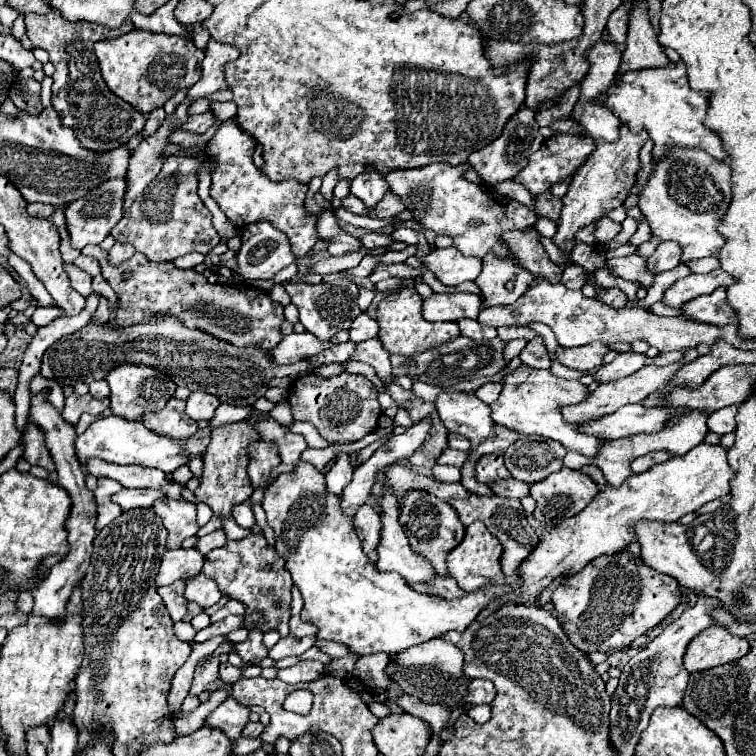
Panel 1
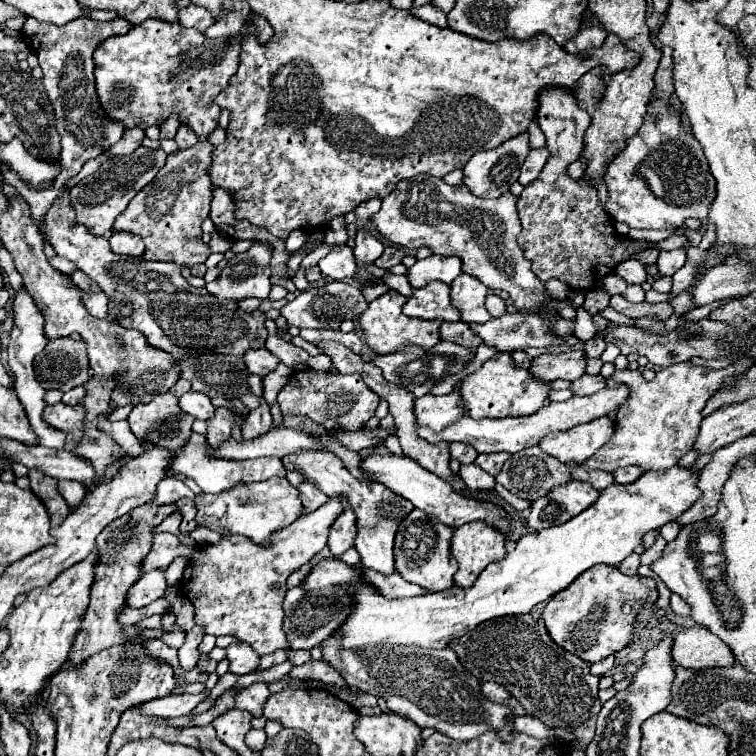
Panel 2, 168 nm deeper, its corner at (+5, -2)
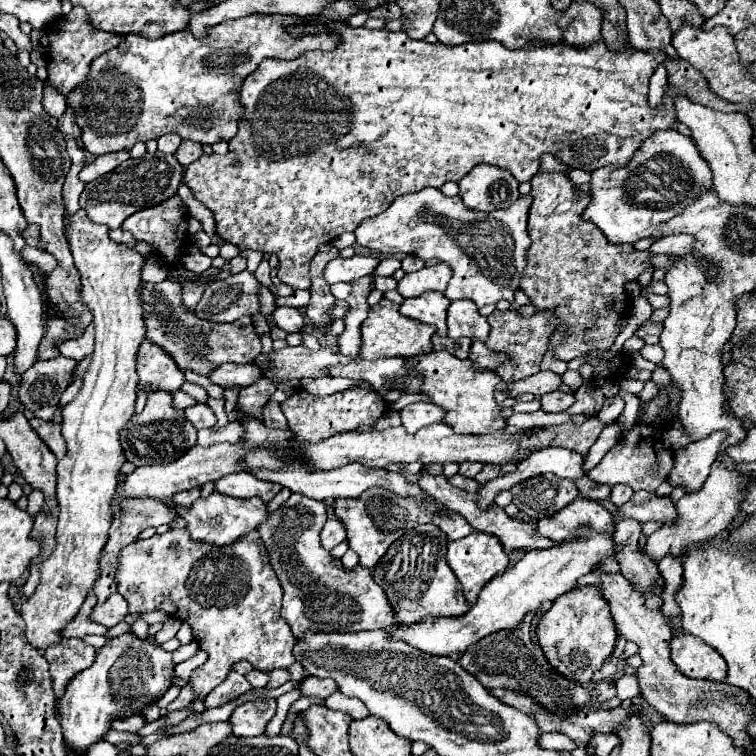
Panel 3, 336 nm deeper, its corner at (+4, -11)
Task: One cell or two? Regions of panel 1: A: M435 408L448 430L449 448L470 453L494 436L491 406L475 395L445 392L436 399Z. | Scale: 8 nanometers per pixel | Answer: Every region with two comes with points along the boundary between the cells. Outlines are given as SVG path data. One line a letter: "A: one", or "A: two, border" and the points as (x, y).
A: two, border (448, 432), (456, 431), (460, 433), (470, 443), (469, 449), (471, 451)

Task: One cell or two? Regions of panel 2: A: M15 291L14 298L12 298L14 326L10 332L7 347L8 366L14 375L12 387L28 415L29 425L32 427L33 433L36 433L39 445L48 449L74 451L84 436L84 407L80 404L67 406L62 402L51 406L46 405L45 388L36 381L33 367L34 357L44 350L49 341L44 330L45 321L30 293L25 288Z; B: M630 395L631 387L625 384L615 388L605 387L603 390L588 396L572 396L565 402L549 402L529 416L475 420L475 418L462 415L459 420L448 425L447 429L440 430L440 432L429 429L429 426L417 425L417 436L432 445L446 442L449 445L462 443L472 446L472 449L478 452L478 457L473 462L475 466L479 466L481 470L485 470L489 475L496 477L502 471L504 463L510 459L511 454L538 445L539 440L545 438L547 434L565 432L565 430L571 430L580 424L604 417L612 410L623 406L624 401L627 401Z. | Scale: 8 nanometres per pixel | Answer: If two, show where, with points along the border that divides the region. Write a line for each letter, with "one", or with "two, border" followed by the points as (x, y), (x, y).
A: two, border (47, 405), (43, 409), (42, 418), (65, 436), (63, 449)
B: two, border (478, 454), (484, 452), (507, 452), (510, 455)

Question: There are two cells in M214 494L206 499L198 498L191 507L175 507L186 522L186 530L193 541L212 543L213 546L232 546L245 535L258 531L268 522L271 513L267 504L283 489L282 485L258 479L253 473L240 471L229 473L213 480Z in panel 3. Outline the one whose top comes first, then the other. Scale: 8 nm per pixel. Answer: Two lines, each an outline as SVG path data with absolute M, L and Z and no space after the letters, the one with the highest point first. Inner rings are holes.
M246 471L223 475L221 478L213 480L212 483L214 492L239 499L261 497L267 503L283 489L282 485L258 479L256 475Z
M214 492L206 499L198 498L191 507L175 507L179 516L186 522L186 530L193 541L212 543L213 546L232 546L232 543L245 538L245 535L258 531L259 526L268 522L271 513L267 510L267 502L261 497L239 499Z

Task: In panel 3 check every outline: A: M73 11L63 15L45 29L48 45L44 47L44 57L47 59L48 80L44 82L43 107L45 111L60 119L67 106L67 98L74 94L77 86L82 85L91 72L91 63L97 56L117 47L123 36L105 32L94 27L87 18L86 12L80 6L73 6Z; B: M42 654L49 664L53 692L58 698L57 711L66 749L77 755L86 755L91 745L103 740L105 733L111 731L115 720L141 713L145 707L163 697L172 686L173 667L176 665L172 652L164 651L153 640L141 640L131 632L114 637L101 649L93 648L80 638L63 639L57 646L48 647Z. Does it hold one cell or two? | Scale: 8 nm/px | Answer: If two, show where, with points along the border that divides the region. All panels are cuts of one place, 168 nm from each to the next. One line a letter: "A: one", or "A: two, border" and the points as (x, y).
A: two, border (48, 80), (48, 86), (54, 91), (59, 92), (66, 99)
B: two, border (96, 649), (94, 661), (81, 670), (57, 697)

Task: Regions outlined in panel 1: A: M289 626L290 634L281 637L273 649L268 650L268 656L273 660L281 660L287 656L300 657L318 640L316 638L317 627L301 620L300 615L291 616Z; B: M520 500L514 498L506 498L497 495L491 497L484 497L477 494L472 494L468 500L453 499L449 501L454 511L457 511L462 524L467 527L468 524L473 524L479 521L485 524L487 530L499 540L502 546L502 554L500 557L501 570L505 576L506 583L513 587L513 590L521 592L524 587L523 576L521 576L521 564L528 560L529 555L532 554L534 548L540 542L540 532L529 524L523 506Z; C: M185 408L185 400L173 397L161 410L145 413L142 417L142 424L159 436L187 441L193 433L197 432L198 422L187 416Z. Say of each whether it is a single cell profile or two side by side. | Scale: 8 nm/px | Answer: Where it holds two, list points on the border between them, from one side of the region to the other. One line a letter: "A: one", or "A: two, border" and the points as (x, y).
A: two, border (290, 633), (296, 637), (308, 634), (315, 635)
B: one
C: one

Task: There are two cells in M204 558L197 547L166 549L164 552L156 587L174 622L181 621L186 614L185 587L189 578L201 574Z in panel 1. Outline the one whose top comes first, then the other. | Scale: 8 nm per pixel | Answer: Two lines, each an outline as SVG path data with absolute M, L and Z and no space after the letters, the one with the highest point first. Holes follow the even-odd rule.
M197 547L166 549L156 577L156 587L174 584L179 579L197 577L204 566L204 558L205 555Z
M179 579L174 584L158 587L159 596L167 607L174 622L179 622L186 614L185 587L189 579Z

